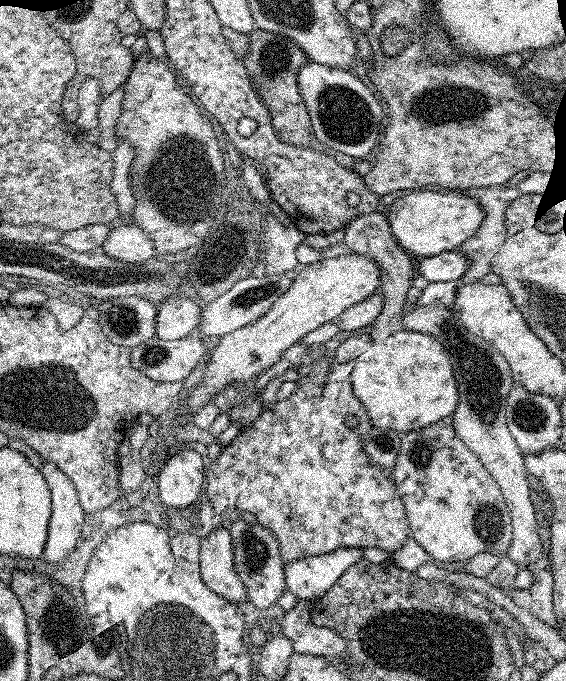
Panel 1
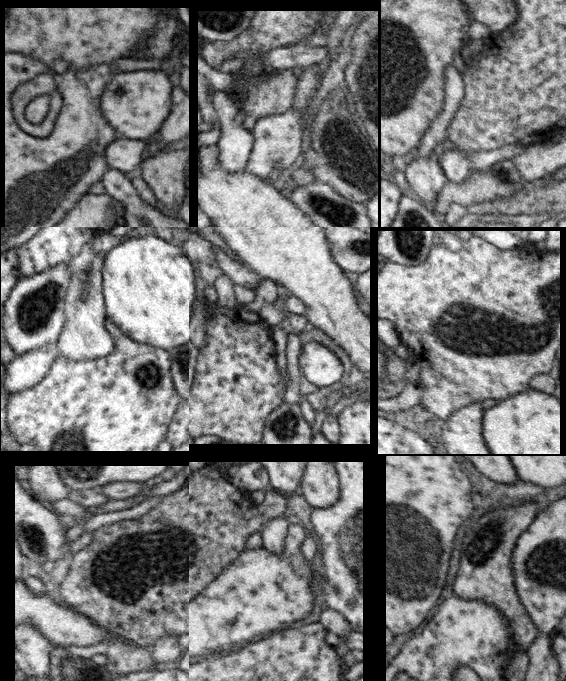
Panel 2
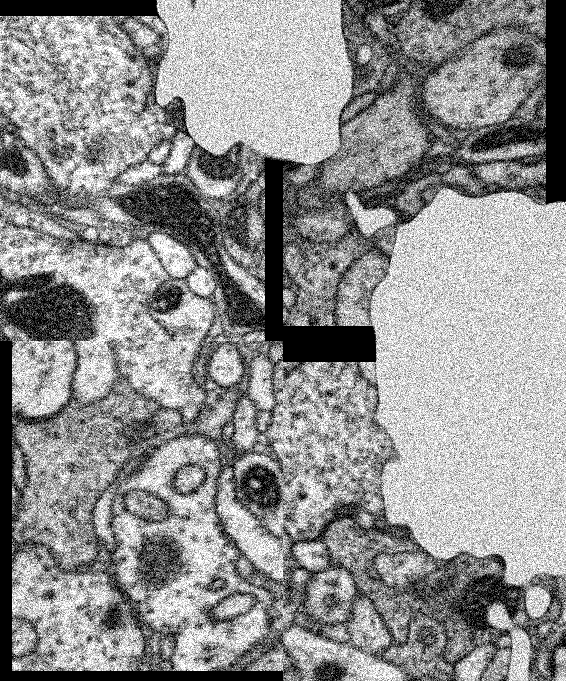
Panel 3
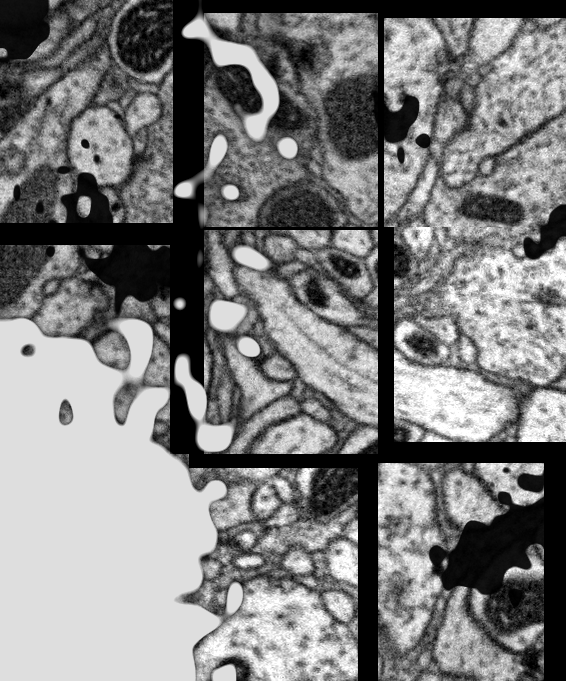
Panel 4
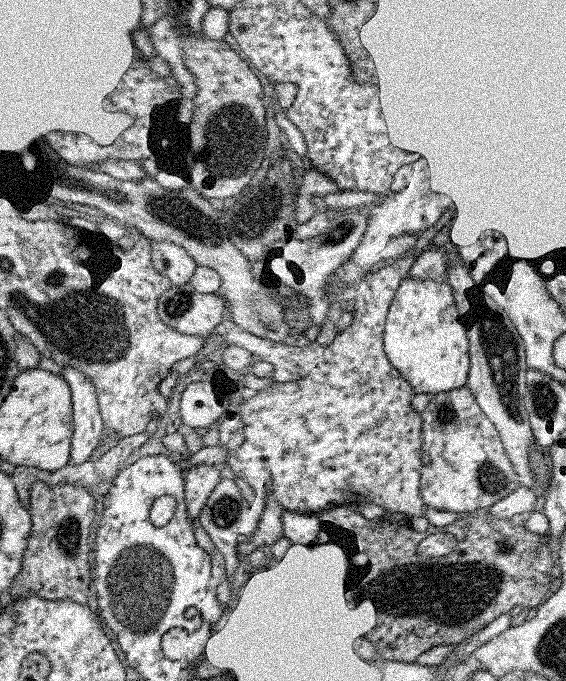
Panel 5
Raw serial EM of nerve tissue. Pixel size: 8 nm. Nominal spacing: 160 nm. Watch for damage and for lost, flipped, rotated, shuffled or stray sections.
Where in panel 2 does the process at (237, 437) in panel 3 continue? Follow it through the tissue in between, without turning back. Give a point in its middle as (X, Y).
(318, 484)

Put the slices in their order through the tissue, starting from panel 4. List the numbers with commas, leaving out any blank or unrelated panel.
4, 2, 1, 5, 3

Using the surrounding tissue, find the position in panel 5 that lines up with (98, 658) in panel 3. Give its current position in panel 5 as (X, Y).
(84, 679)

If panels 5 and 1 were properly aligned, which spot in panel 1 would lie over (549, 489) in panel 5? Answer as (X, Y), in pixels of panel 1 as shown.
(542, 524)

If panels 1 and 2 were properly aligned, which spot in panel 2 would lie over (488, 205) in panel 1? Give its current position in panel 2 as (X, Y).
(70, 84)

